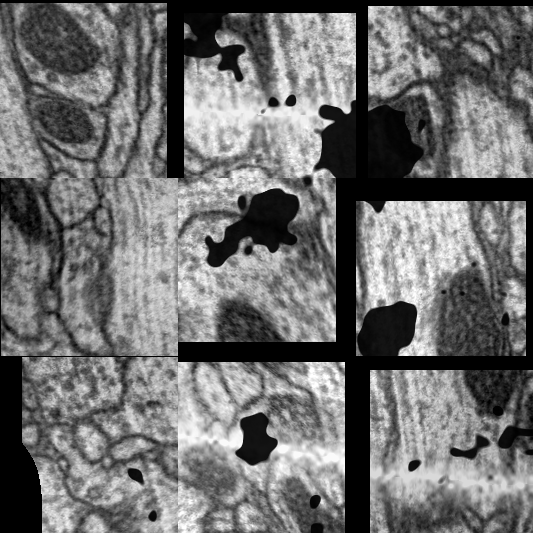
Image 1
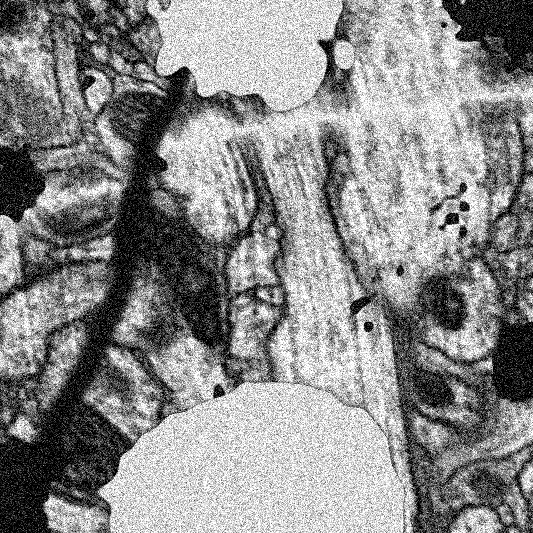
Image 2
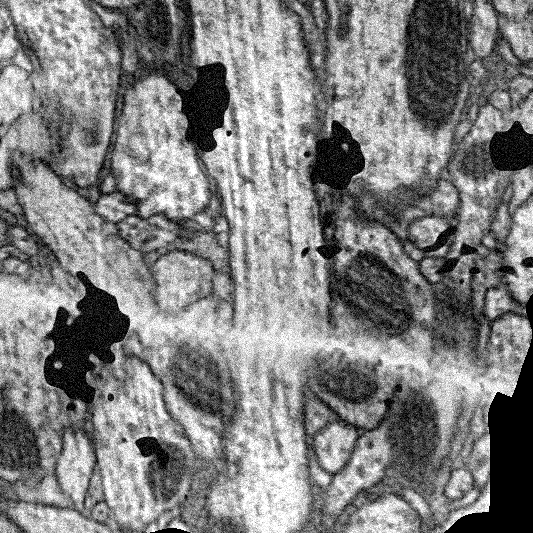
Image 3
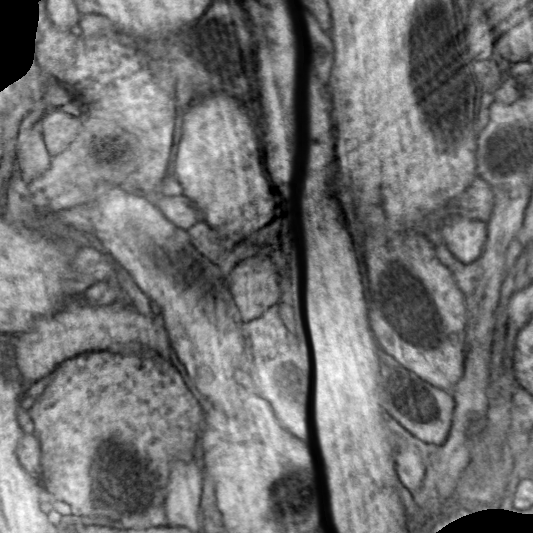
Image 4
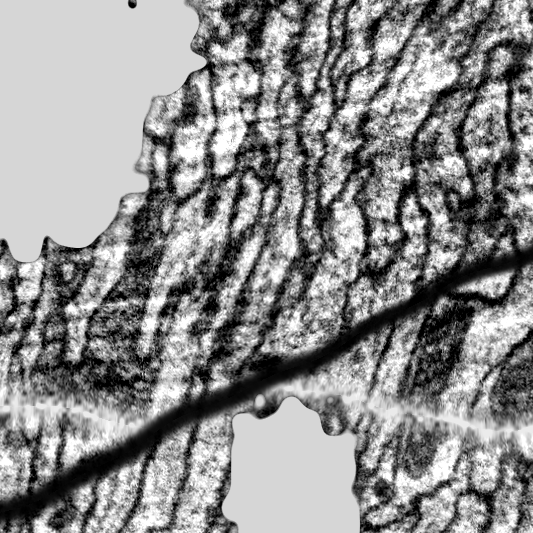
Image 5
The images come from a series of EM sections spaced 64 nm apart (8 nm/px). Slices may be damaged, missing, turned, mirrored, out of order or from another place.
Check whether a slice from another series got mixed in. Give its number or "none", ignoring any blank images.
5

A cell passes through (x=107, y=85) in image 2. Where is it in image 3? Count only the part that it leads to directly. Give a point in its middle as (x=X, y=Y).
(x=14, y=94)

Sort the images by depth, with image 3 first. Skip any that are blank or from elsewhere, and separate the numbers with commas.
3, 4, 1, 2

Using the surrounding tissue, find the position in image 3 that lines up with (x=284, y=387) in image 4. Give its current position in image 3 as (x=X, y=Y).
(x=181, y=372)

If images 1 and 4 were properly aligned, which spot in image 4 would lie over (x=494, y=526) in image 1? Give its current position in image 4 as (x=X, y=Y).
(x=475, y=271)

